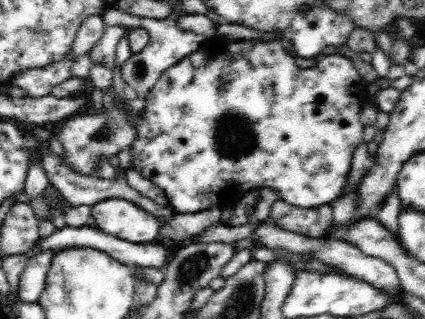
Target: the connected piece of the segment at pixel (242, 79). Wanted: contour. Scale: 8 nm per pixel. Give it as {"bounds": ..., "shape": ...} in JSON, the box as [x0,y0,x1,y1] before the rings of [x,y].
{"bounds":[131,37,368,213],"shape":[[[225,37],[206,39],[201,48],[187,55],[179,63],[173,65],[161,74],[157,83],[149,91],[145,107],[145,117],[137,125],[137,139],[131,147],[135,155],[131,167],[141,175],[150,179],[159,189],[163,190],[176,213],[193,213],[205,210],[211,204],[234,204],[249,190],[268,188],[279,192],[279,199],[296,206],[312,208],[334,202],[347,191],[351,179],[351,165],[357,146],[362,143],[364,125],[359,120],[361,104],[368,100],[365,81],[357,74],[357,69],[351,58],[340,54],[321,55],[318,64],[307,66],[297,63],[296,56],[288,52],[276,42],[260,42],[260,40],[231,41]]]}

